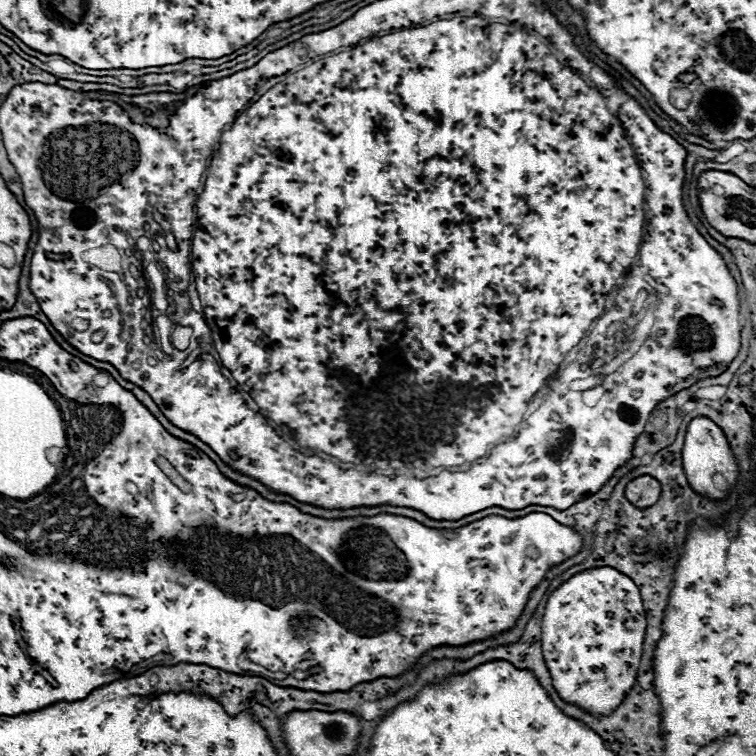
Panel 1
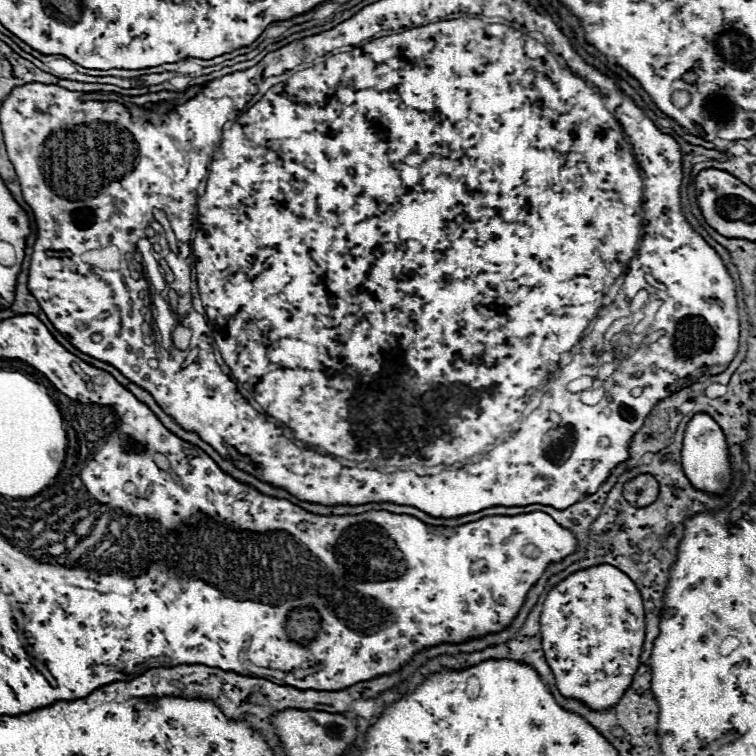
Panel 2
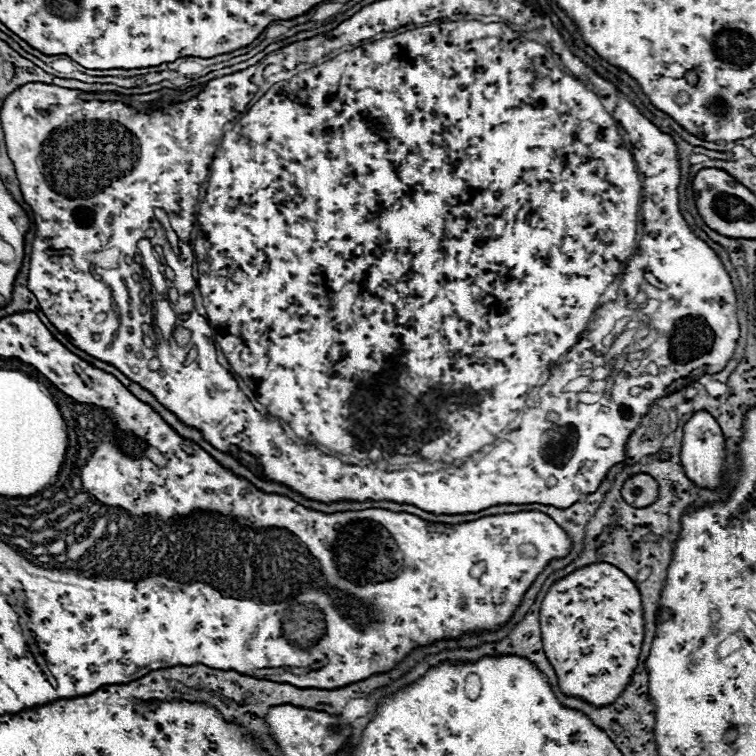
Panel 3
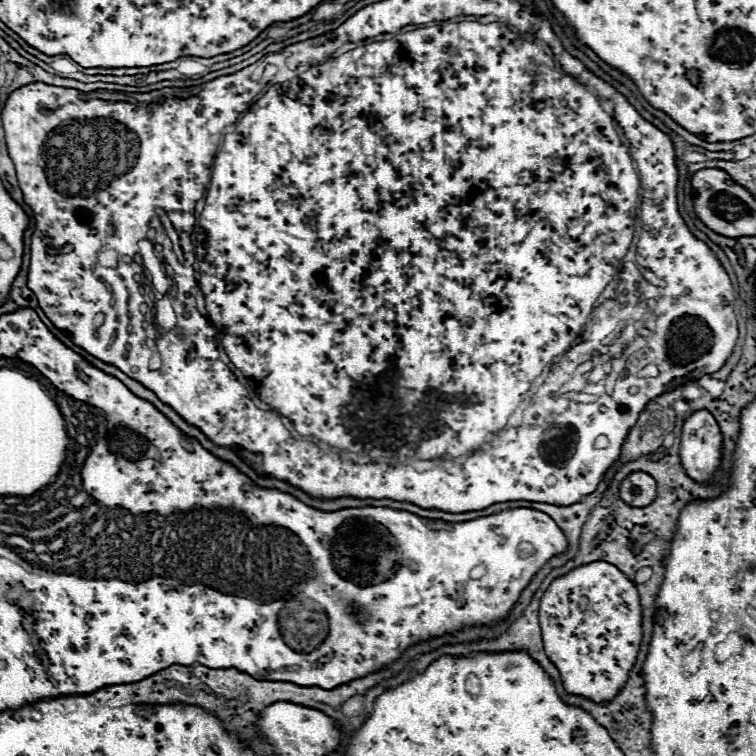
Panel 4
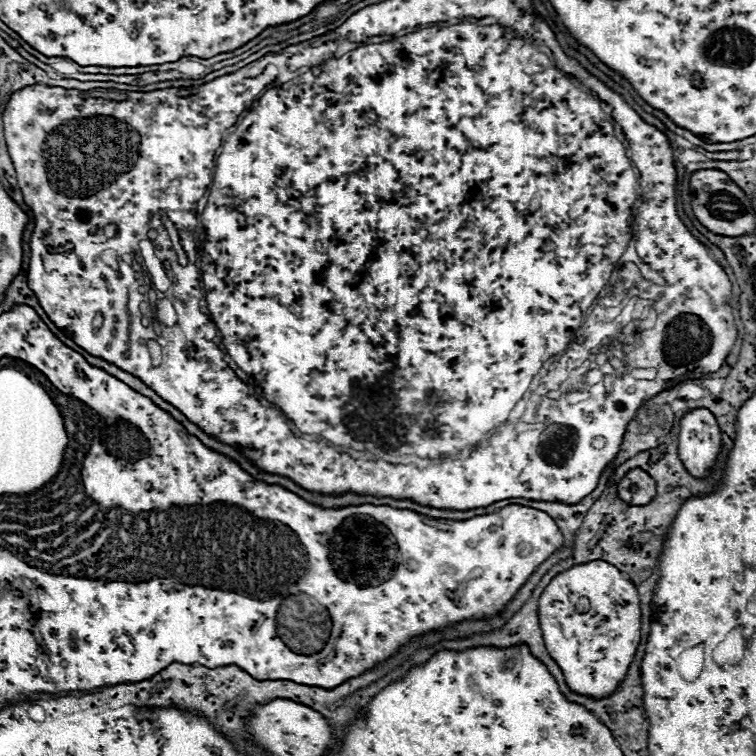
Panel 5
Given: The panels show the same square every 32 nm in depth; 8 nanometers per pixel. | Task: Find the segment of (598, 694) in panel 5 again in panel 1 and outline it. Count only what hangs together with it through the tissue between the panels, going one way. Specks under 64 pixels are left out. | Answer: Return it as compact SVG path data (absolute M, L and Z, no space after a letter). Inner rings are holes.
M610 566L590 568L574 574L548 596L542 616L542 650L546 666L552 674L552 686L562 700L574 702L590 714L604 716L606 712L612 712L622 702L622 696L626 696L626 692L634 686L634 676L642 656L644 632L644 606L636 584L628 576Z

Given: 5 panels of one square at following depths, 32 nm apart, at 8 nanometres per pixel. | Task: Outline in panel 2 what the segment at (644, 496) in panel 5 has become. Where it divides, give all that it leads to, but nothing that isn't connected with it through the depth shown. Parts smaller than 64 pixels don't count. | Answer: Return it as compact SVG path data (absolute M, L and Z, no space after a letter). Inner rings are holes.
M640 474L640 476L636 476L624 484L622 494L632 506L644 508L644 506L650 506L656 502L658 492L660 492L658 482L650 474Z

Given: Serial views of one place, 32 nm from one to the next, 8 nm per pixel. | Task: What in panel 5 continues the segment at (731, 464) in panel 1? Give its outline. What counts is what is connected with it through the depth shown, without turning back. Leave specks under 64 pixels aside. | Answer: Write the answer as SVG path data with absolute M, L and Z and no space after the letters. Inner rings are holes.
M694 408L680 418L678 454L692 476L704 478L720 452L720 428L714 414Z

